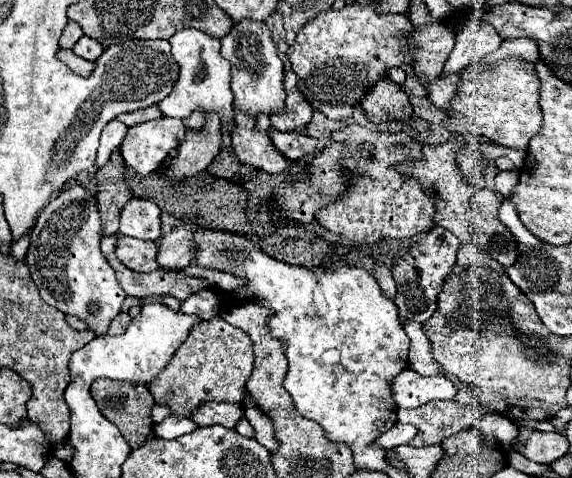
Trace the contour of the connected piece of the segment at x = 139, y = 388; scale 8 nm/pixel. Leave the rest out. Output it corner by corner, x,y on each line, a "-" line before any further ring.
95,379
91,383
91,395
97,401
99,411
119,427
131,449
139,447
147,435
153,431
153,421
151,421
151,407
153,399
151,393
143,383
123,383
123,381
113,381
113,379

